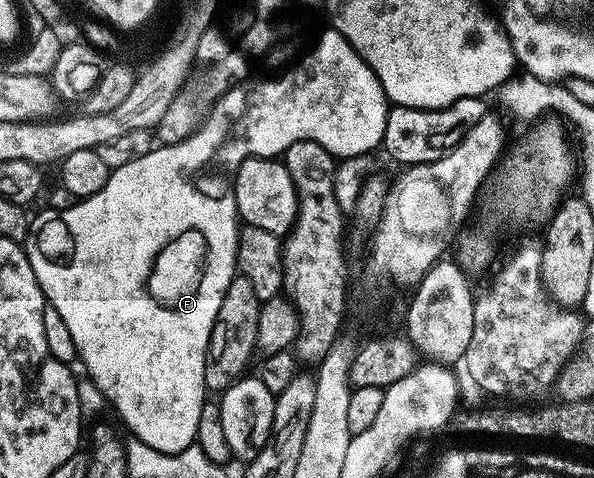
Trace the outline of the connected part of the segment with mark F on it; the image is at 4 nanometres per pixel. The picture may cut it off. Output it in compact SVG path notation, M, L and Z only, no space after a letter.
M326 30L316 37L315 44L308 51L301 52L292 63L285 64L279 75L271 75L268 79L251 79L240 87L231 85L225 94L216 100L199 128L179 144L156 146L149 153L145 153L145 157L137 157L137 161L129 161L129 165L114 168L101 193L93 193L93 197L78 200L72 208L65 208L64 211L43 209L39 216L36 214L32 218L31 231L25 240L25 250L29 265L33 265L37 285L41 285L43 290L44 300L53 309L57 309L57 313L61 313L61 321L65 321L65 326L69 328L69 337L73 337L78 362L87 366L86 374L95 382L104 400L110 406L111 403L115 406L116 413L123 418L124 425L131 430L130 434L134 438L140 439L161 454L181 454L186 447L195 443L197 421L201 421L201 409L209 399L205 385L207 346L211 340L213 325L217 321L217 313L221 309L221 301L225 297L225 289L229 289L237 274L241 220L235 200L235 171L246 159L273 159L282 156L289 149L289 145L302 139L325 145L325 149L329 149L329 153L339 159L366 155L382 144L389 100L383 92L381 81L377 81L367 62L356 53L353 45L349 45L349 41L345 41L345 37L341 37L339 31Z

